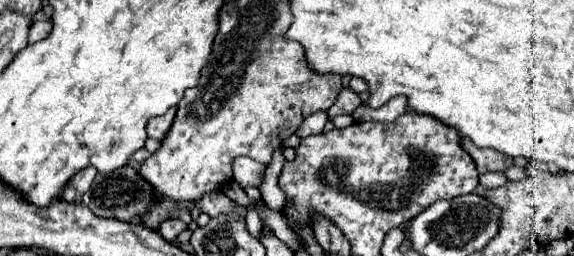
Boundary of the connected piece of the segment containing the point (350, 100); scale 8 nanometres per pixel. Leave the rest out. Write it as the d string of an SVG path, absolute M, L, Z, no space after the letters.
M344 87L344 89L340 91L336 103L328 109L328 115L330 115L330 117L342 115L342 113L348 113L348 115L350 115L354 109L360 107L360 103L362 103L362 101L360 101L360 95L354 93L350 87Z

